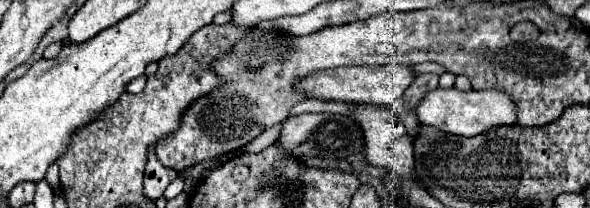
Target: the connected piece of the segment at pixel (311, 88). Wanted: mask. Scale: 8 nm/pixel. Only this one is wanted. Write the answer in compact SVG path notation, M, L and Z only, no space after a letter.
M394 63L382 67L334 67L330 71L320 71L308 75L298 85L308 97L322 99L322 101L344 101L344 103L374 103L374 105L392 105L396 99L404 95L408 85L416 79L412 67Z

